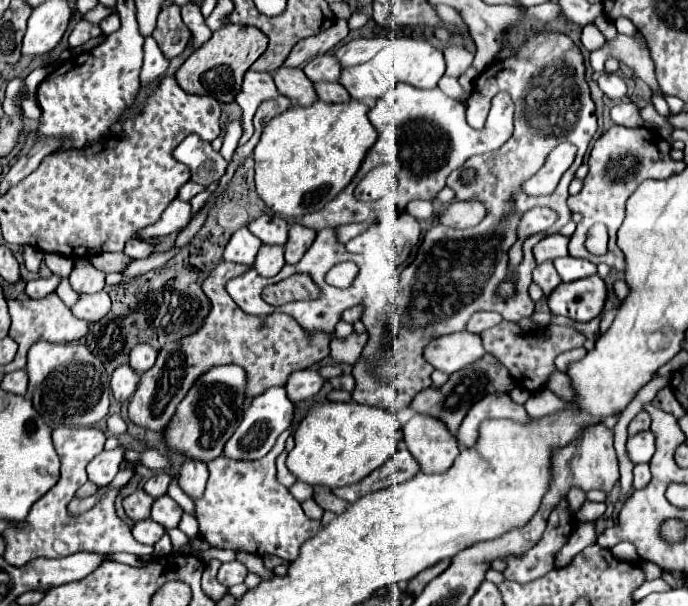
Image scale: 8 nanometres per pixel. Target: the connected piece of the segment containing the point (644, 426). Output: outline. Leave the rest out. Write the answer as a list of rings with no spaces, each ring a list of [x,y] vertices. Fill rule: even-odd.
[[[639,412],[639,414],[631,420],[631,424],[629,424],[629,434],[637,434],[637,432],[641,432],[641,430],[649,430],[649,424],[651,424],[649,414]]]

